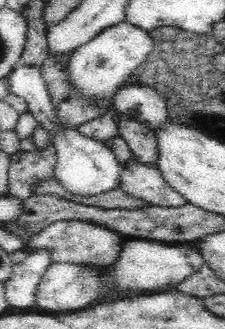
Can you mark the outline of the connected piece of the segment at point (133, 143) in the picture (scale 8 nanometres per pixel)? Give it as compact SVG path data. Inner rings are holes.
M117 117L118 135L126 142L135 158L149 168L156 168L158 143L154 131L130 117Z

